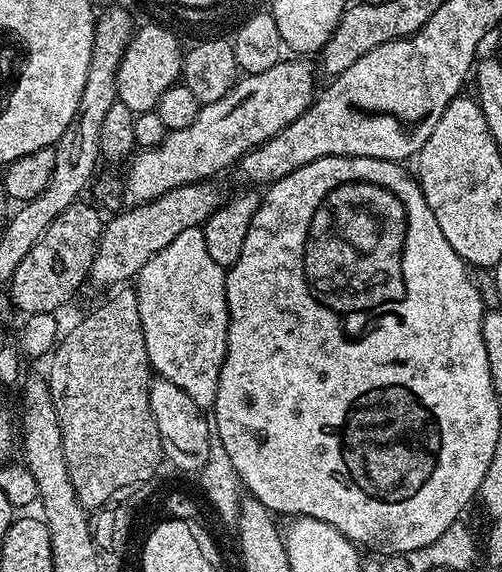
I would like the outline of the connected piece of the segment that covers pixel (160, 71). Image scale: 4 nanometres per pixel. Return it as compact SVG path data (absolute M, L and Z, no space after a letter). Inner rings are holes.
M147 23L136 28L135 35L131 38L131 43L121 59L121 67L117 71L117 91L119 92L117 100L125 103L125 107L129 107L131 113L152 112L159 104L161 95L165 95L165 91L169 91L169 87L173 87L180 80L185 49L184 46L179 46L179 42L181 42L180 38L167 30L163 23Z

